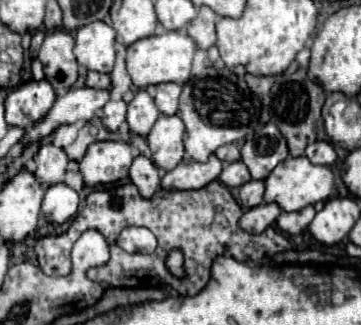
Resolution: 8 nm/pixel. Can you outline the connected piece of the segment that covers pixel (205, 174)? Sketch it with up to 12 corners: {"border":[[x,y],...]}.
{"border":[[184,158],[162,176],[164,190],[198,190],[218,180],[222,162]]}

